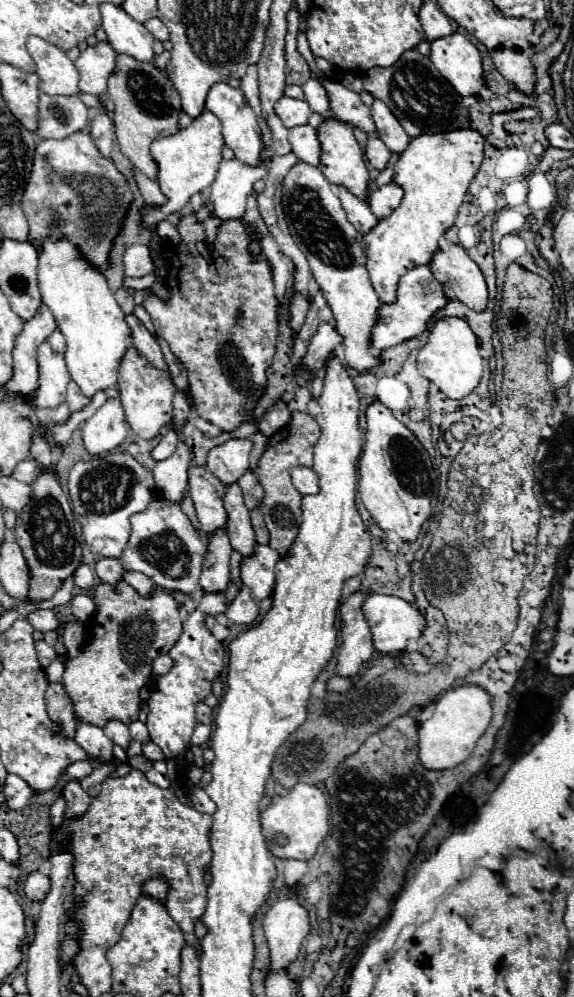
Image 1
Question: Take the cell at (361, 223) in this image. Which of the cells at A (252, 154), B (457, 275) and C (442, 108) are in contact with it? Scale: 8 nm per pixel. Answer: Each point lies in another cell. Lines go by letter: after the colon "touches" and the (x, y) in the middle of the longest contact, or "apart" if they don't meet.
A: apart
B: apart
C: apart

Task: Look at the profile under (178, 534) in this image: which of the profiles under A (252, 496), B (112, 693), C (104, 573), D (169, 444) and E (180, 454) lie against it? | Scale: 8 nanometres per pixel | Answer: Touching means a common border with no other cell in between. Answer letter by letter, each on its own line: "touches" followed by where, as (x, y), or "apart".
A: apart
B: touches (163, 589)
C: touches (122, 564)
D: apart
E: touches (168, 500)

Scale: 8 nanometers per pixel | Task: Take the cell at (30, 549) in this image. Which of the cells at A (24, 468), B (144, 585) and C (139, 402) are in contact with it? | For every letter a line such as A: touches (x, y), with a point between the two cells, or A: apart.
A: touches (36, 478)
B: apart
C: apart

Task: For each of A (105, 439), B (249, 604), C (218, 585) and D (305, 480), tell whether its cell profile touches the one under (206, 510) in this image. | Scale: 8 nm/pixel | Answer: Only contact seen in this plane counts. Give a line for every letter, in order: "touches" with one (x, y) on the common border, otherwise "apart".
A: apart
B: apart
C: touches (216, 530)
D: apart

